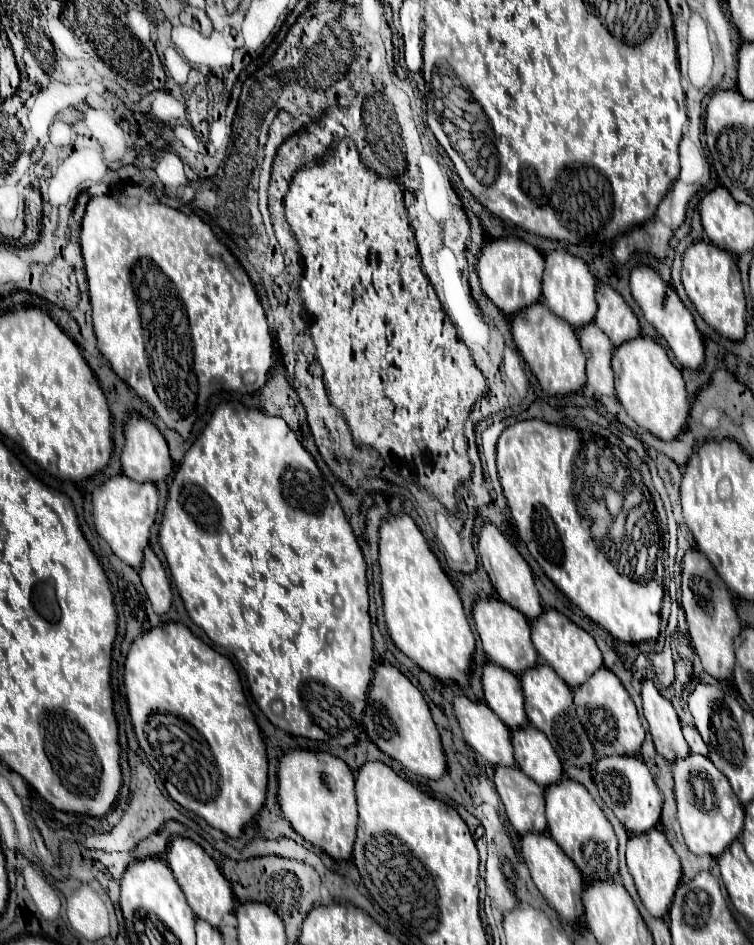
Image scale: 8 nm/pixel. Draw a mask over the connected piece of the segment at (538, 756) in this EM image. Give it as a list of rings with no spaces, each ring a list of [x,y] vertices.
[[[533,725],[521,727],[513,733],[513,749],[515,749],[515,761],[519,769],[537,781],[537,785],[547,787],[561,779],[563,767],[561,761],[547,741],[547,737],[535,729]]]

